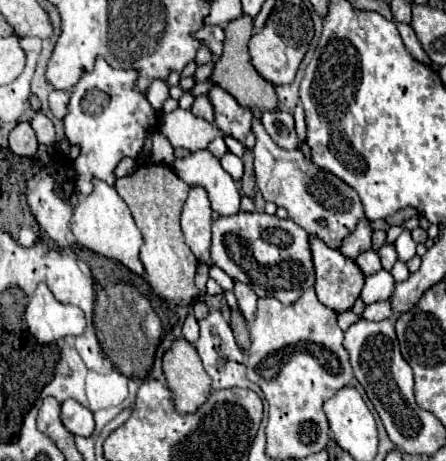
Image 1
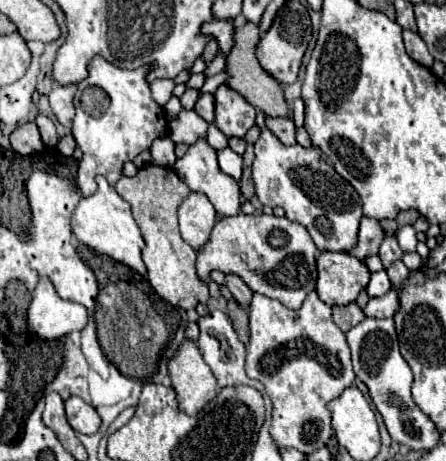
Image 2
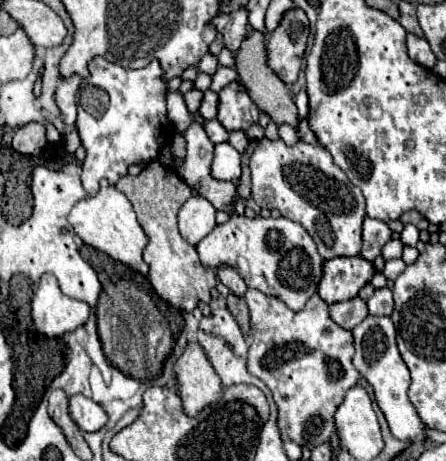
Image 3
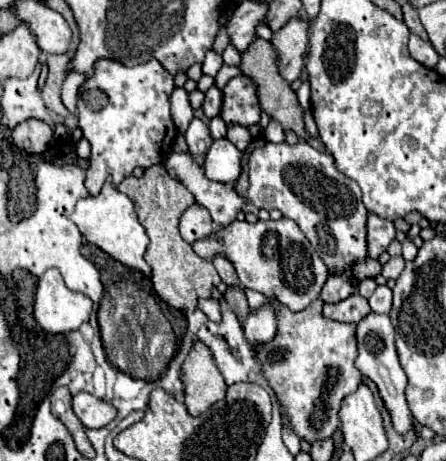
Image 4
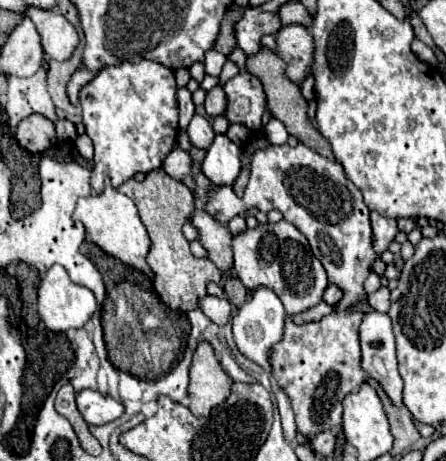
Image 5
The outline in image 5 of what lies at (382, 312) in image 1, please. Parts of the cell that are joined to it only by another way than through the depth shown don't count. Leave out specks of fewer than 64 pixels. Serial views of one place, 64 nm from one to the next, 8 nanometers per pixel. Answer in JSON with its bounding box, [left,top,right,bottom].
[368,286,390,312]

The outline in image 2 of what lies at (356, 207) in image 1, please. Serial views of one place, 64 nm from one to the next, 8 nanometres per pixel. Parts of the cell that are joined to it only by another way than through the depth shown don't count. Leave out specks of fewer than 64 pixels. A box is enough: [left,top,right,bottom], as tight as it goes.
[252,128,362,252]

